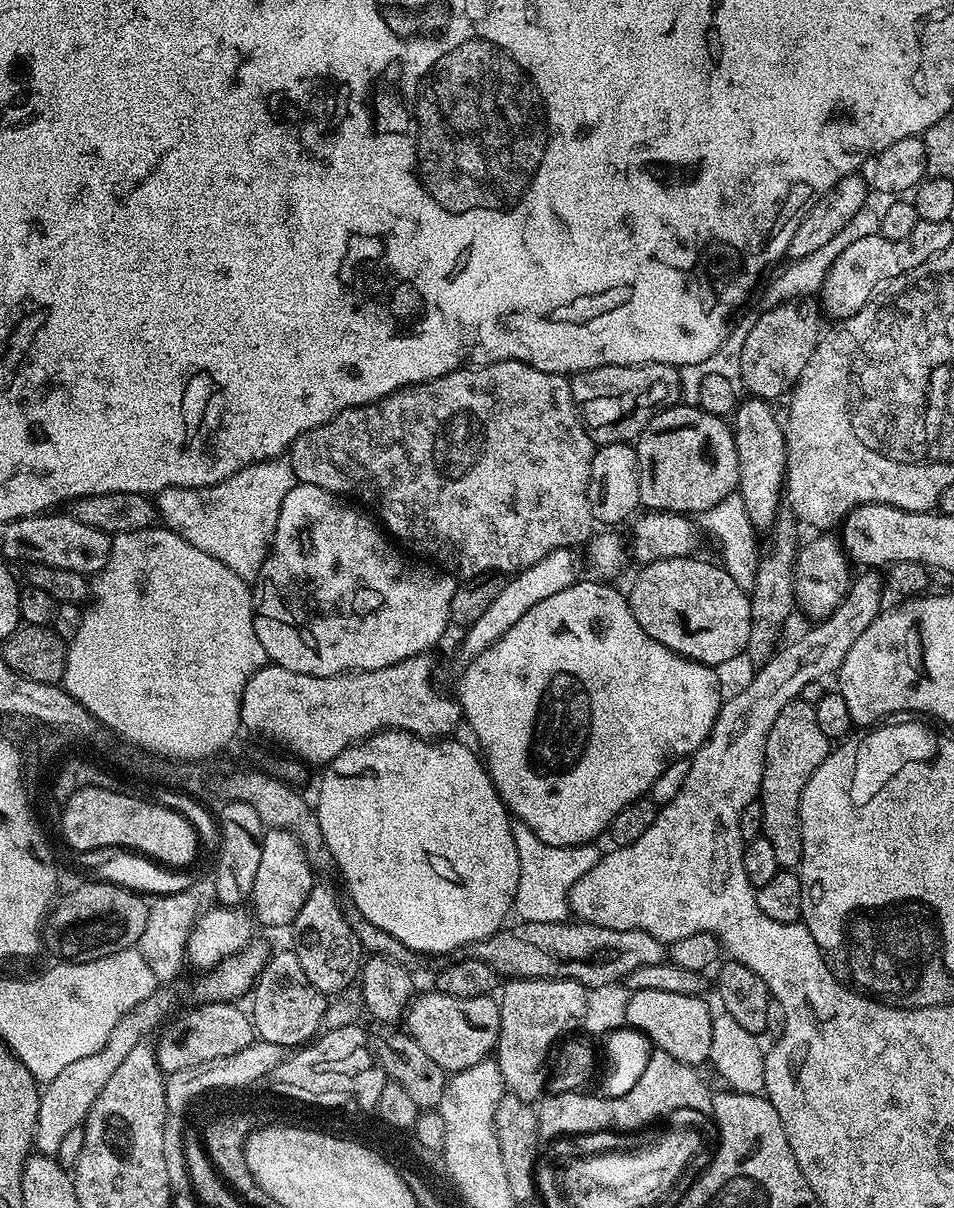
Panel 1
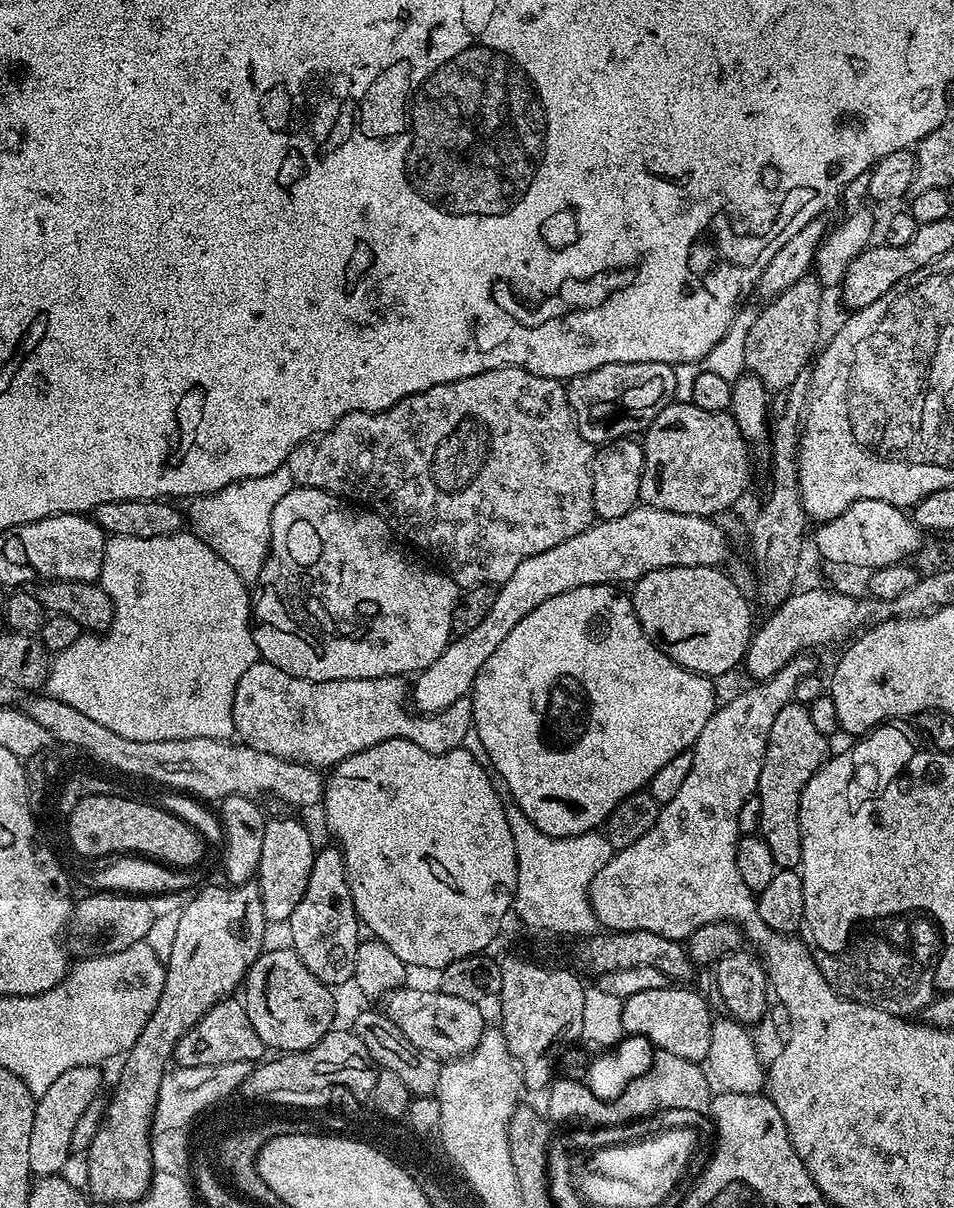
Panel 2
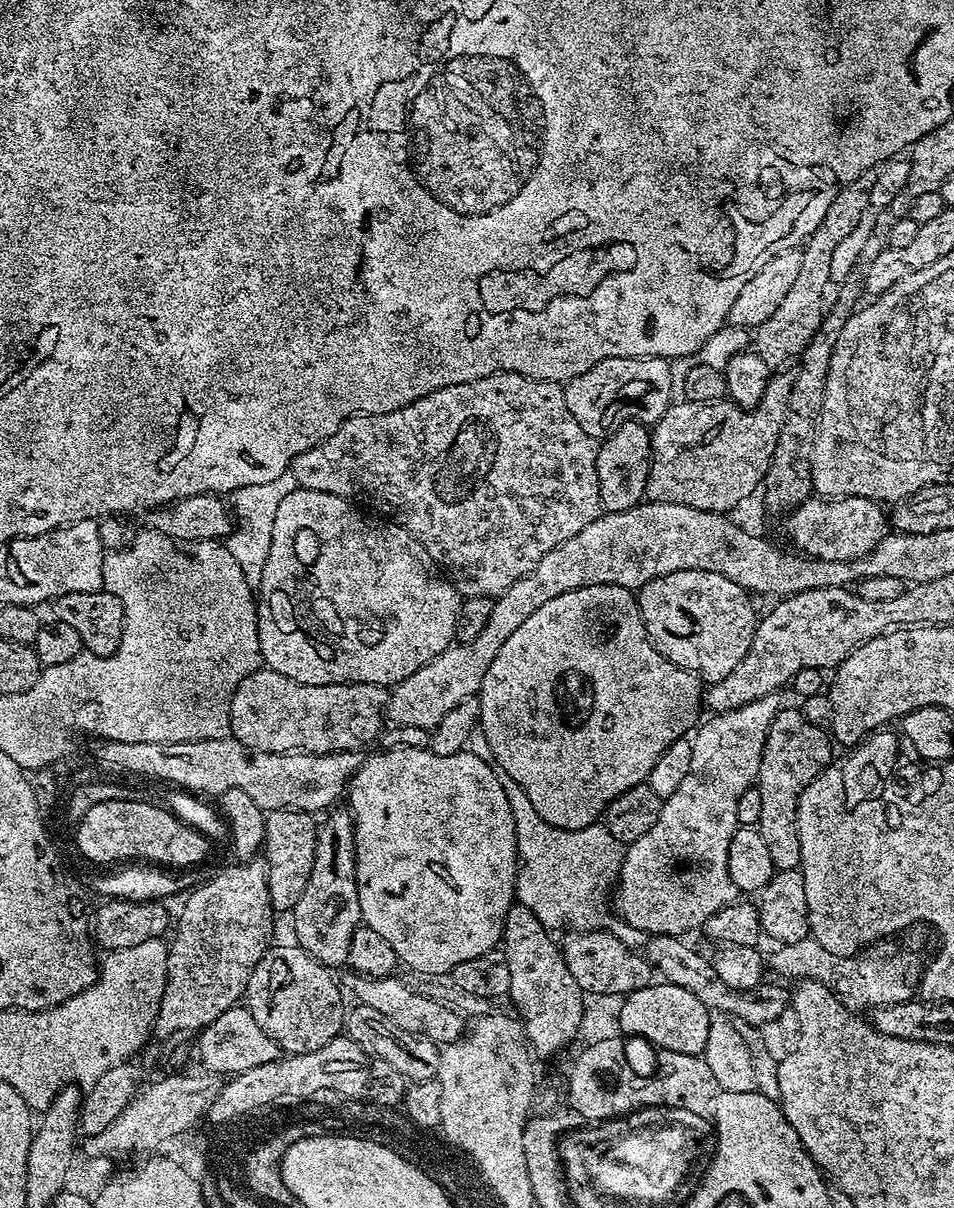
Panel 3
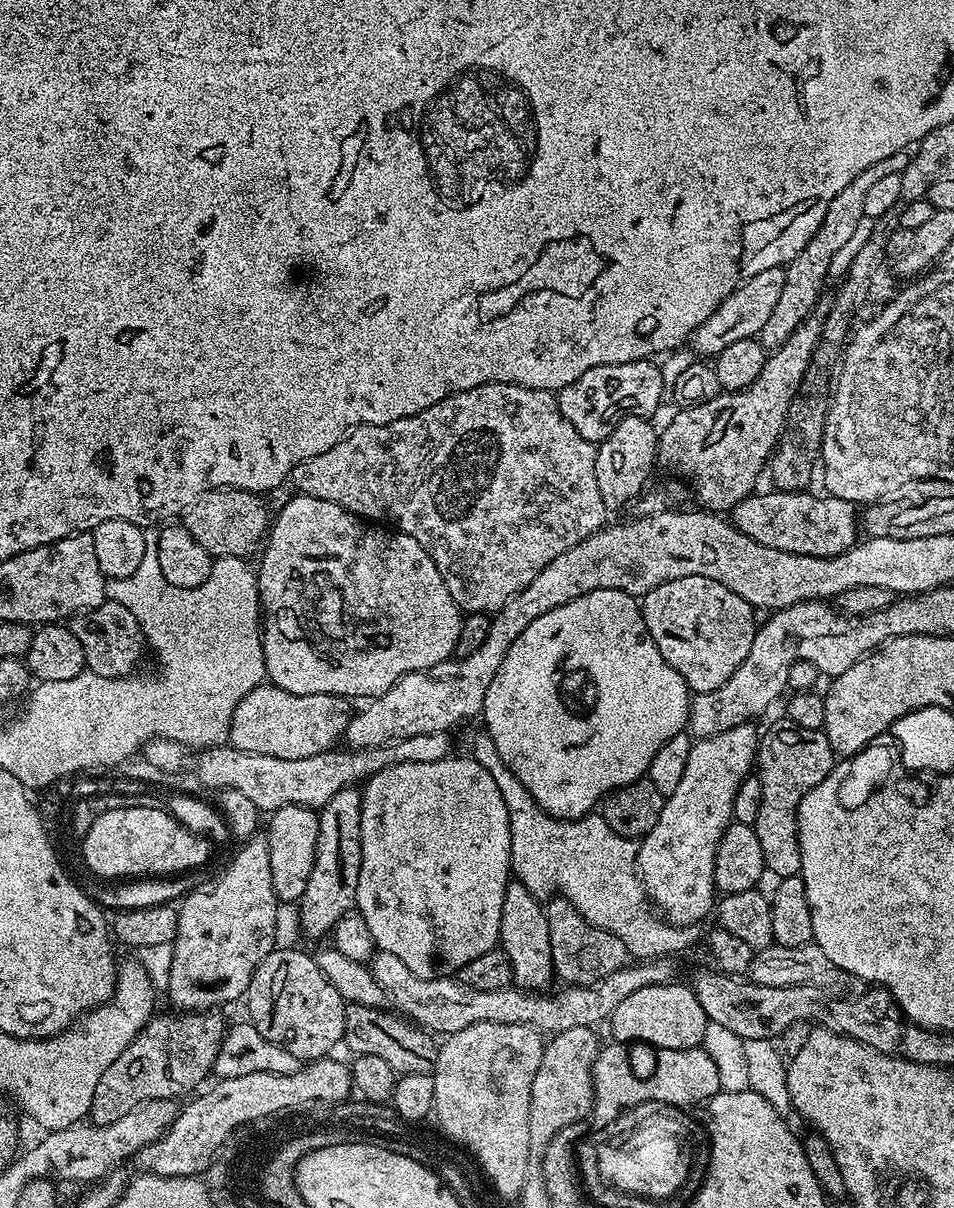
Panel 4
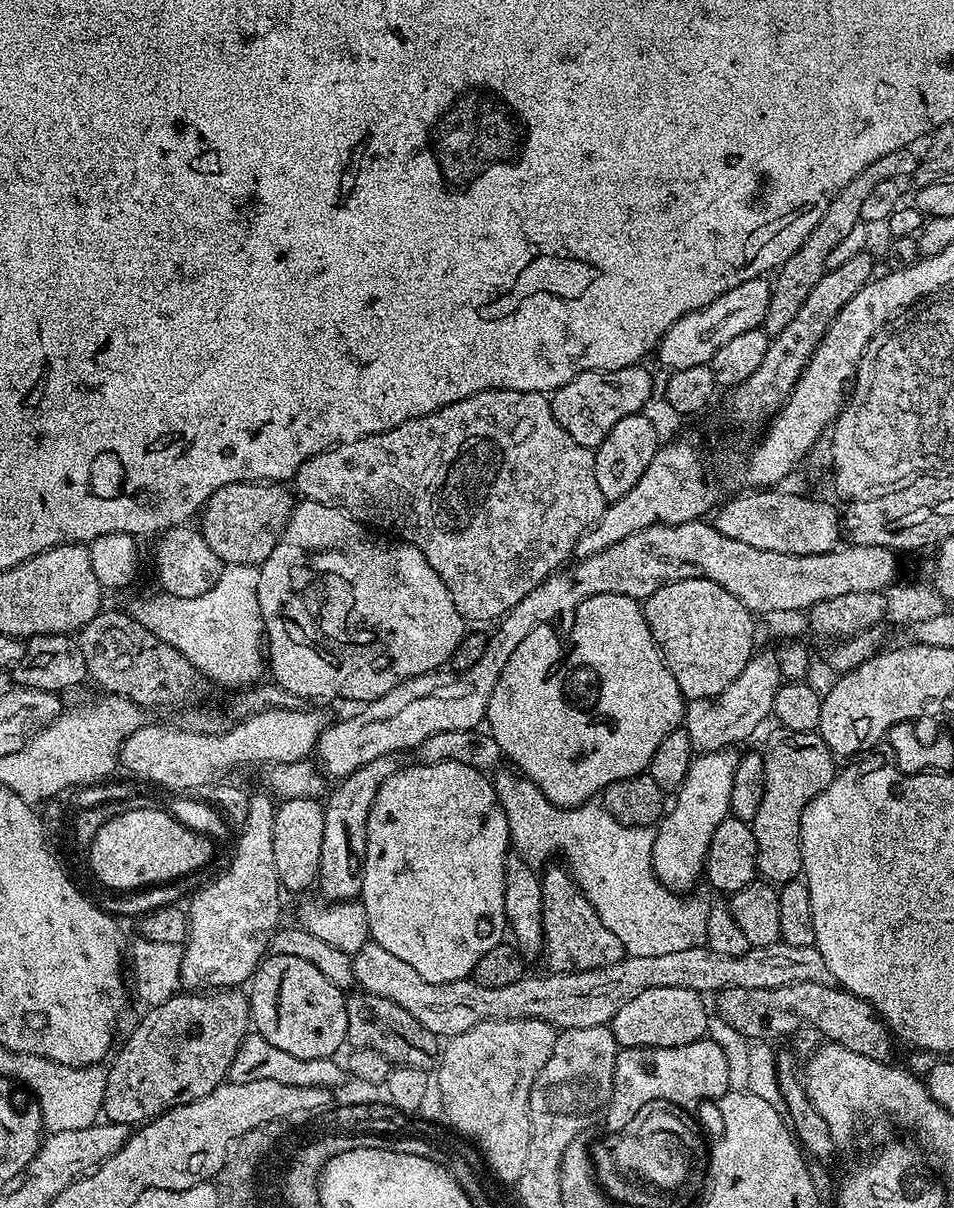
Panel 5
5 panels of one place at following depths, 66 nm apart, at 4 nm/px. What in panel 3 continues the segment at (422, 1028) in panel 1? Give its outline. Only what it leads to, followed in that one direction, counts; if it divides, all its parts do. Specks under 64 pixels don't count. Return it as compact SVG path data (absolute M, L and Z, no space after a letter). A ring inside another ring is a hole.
M348 974L348 977L342 980L342 988L349 997L356 996L356 1004L370 1006L370 1010L378 1010L378 1014L382 1014L382 1018L386 1018L386 1022L390 1022L398 1030L417 1038L431 1040L436 1046L447 1046L464 1035L466 1023L464 1024L463 1018L454 1009L426 996L418 996L396 979L395 975L369 978Z

